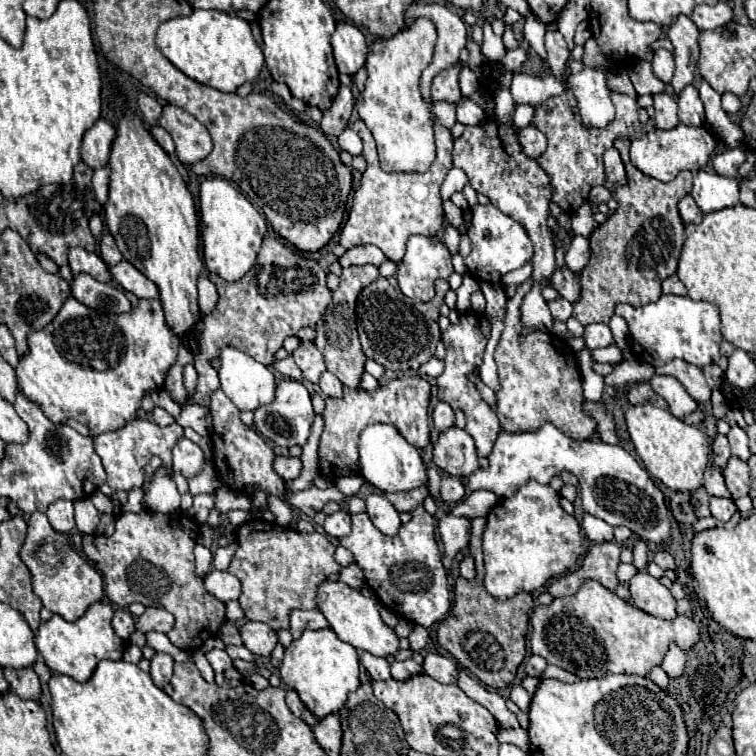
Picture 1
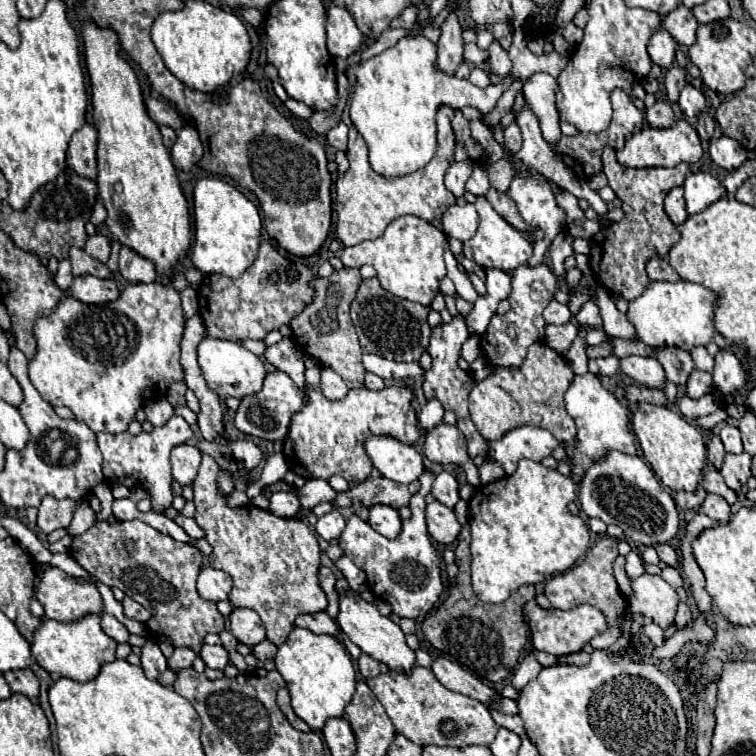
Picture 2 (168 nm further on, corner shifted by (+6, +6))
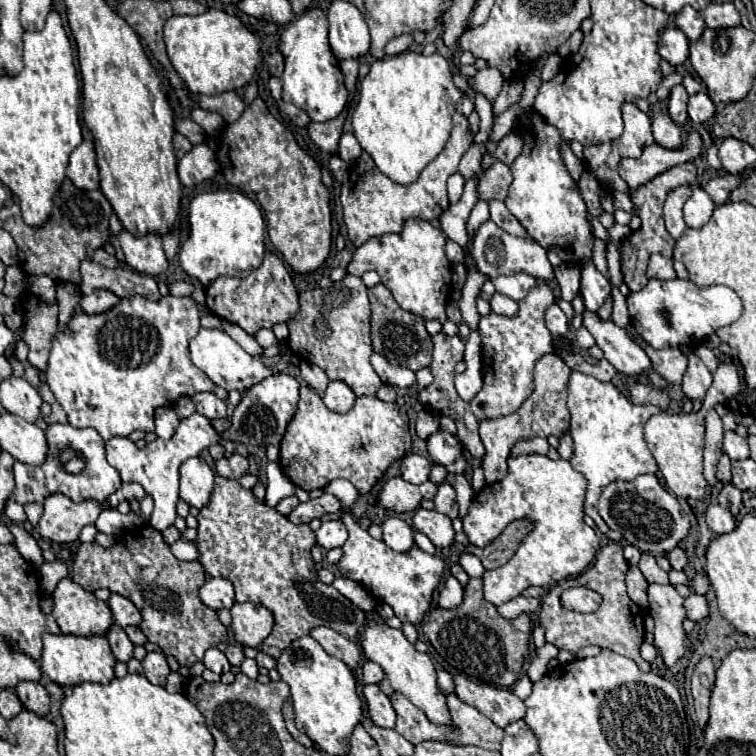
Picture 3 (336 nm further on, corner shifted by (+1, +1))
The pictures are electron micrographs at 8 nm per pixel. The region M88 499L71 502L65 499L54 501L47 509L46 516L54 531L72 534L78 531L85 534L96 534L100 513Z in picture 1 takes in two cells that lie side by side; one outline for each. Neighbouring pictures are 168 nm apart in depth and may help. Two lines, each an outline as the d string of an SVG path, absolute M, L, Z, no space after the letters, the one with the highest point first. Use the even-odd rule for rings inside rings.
M79 499L73 502L76 531L85 534L96 534L99 525L100 513L88 499Z
M65 499L54 501L47 509L46 514L54 531L68 535L76 531L73 502Z

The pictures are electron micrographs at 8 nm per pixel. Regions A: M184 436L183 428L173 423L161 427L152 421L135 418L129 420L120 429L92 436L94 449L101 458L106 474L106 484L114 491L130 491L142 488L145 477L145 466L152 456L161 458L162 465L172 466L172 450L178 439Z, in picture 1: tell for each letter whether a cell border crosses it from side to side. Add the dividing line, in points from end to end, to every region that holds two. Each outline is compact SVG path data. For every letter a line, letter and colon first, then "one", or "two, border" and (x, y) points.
A: one

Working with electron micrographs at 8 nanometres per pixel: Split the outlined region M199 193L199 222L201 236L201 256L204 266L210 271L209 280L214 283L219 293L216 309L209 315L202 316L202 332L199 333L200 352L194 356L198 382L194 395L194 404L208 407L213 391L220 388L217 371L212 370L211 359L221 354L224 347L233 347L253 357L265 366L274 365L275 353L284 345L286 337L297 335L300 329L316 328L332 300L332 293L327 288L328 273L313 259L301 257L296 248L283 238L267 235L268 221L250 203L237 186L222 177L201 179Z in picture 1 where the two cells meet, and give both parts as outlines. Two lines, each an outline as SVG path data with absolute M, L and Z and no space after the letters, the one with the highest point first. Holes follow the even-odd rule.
M222 177L203 178L200 184L199 222L204 266L222 279L237 281L255 264L263 238L267 236L268 221L229 180Z
M265 236L255 264L237 281L222 279L210 272L208 278L219 293L216 309L202 316L202 332L199 333L200 352L194 356L198 382L194 404L208 407L213 391L220 388L217 371L212 370L211 359L221 354L224 347L233 347L253 357L265 366L274 365L275 353L284 345L286 337L297 335L300 329L316 328L332 300L327 288L328 273L313 259L301 257L298 250L283 238Z

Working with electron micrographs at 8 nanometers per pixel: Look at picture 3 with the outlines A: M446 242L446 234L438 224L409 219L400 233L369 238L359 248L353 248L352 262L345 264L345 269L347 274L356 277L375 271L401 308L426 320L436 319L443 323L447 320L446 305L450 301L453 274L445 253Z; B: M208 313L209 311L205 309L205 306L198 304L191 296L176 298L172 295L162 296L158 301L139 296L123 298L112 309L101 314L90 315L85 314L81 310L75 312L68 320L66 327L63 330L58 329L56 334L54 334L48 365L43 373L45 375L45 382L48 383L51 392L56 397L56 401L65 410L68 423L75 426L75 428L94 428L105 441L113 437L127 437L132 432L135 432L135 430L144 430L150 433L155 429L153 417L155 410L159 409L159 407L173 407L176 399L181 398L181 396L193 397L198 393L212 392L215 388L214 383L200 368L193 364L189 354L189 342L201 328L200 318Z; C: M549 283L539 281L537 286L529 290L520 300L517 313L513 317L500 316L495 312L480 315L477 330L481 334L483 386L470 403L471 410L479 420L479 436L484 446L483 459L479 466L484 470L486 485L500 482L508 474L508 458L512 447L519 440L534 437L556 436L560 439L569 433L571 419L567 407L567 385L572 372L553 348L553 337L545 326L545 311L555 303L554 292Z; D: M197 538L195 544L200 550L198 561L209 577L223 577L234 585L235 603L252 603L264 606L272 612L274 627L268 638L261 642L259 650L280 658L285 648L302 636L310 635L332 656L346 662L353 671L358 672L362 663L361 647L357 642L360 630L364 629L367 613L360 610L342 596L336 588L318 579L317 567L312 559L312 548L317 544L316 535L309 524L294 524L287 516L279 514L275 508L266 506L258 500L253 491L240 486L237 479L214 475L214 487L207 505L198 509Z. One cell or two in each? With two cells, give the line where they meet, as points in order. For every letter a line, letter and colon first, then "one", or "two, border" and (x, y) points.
A: one
B: one
C: two, border (553, 352), (542, 355), (535, 362), (532, 370), (533, 388), (514, 411), (479, 421)
D: two, border (309, 634), (314, 627), (326, 625), (356, 642)

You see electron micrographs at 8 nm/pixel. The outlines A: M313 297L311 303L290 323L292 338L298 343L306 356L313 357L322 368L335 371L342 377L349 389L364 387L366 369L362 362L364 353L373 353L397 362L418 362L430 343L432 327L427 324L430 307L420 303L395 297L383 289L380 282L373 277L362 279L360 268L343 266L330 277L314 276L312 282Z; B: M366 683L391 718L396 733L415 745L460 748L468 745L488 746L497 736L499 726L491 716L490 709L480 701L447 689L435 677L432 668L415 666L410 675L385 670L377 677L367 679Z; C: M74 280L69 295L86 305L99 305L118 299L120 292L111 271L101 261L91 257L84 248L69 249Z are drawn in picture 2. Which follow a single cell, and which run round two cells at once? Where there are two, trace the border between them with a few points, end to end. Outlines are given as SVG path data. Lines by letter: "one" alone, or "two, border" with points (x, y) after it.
A: two, border (362, 279), (354, 299), (350, 303), (349, 316), (360, 347), (364, 352)
B: one
C: two, border (74, 277), (88, 273), (100, 278), (111, 279)

